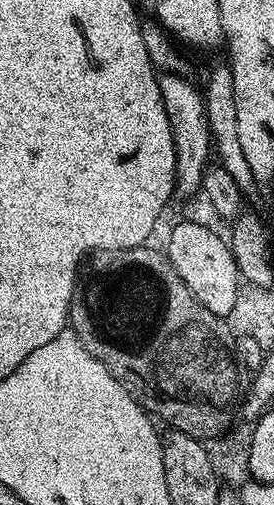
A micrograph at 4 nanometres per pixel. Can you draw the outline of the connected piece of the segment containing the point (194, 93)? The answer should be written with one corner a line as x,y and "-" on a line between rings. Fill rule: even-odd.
165,73
159,78
159,93
167,109
167,121
171,121
171,133
175,141
175,169
177,170
176,194
193,195
201,191
205,169
211,161
211,134
205,112
202,92
181,73

